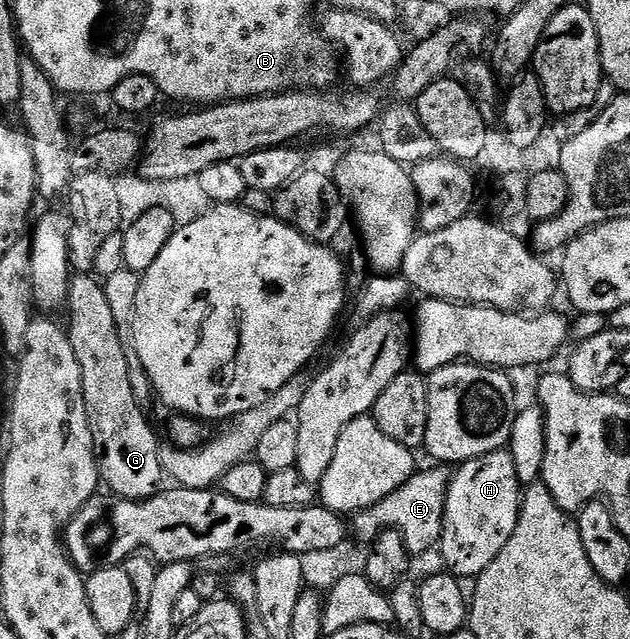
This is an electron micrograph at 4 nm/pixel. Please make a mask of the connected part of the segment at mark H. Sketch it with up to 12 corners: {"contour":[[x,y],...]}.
{"contour":[[509,450],[467,460],[446,492],[440,553],[476,578],[522,513]]}

